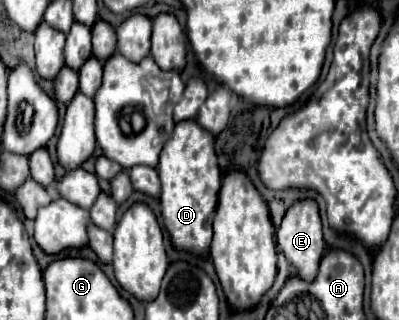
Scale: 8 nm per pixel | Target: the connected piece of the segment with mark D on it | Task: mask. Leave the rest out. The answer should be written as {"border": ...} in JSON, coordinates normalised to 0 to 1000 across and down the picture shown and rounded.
{"border":[[[491,375],[446,381],[431,431],[411,450],[396,513],[406,563],[406,681],[441,781],[466,781],[491,800],[511,800],[531,756],[531,675],[546,638],[546,600],[556,544],[541,506],[536,425],[501,400]]]}

